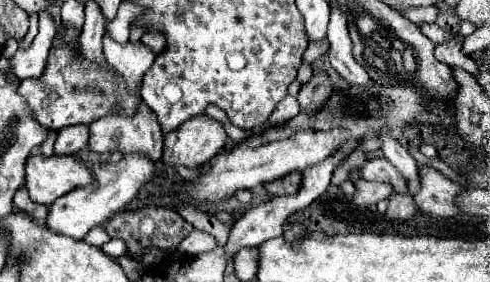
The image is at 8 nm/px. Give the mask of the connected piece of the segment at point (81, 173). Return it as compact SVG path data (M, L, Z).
M31 154L25 164L25 188L37 204L49 206L77 186L93 182L93 176L73 156Z

